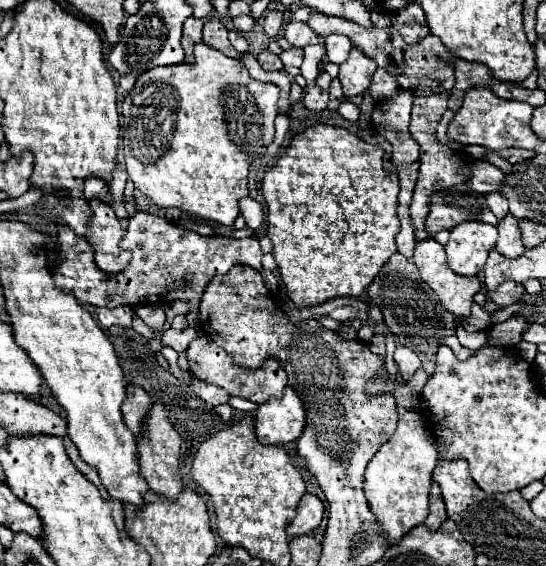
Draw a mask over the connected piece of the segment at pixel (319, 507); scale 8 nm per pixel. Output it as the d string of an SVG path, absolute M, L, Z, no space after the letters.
M306 493L300 499L300 503L298 503L296 517L288 521L286 533L290 537L296 537L296 535L312 535L314 529L320 527L322 517L324 517L324 503L316 495Z

